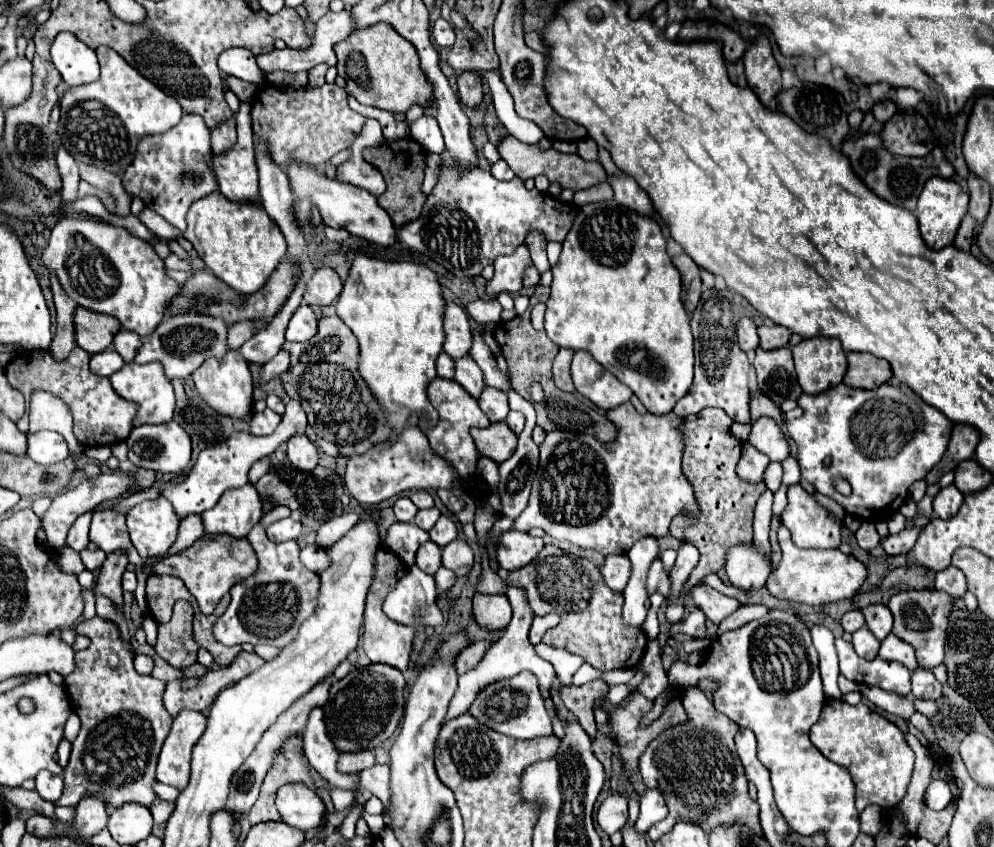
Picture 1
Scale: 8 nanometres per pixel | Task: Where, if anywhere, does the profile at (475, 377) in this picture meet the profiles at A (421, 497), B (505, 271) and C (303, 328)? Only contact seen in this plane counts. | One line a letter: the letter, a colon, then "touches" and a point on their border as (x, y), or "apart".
A: apart
B: apart
C: apart

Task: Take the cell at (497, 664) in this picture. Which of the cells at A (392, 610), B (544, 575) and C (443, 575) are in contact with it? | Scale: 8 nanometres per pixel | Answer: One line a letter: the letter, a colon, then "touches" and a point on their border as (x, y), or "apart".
A: apart
B: touches (524, 594)
C: apart

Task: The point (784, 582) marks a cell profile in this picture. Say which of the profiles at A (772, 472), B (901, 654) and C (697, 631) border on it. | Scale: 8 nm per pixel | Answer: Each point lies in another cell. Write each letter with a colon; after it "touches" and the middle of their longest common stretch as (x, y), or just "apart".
A: apart
B: apart
C: apart

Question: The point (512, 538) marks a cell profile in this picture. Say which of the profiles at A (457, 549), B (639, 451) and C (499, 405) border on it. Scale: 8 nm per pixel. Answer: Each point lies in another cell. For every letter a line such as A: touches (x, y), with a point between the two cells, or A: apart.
A: apart
B: touches (520, 530)
C: apart

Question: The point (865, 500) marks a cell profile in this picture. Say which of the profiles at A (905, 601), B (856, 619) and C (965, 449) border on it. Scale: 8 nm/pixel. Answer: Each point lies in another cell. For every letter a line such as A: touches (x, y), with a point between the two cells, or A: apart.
A: apart
B: apart
C: touches (943, 454)

